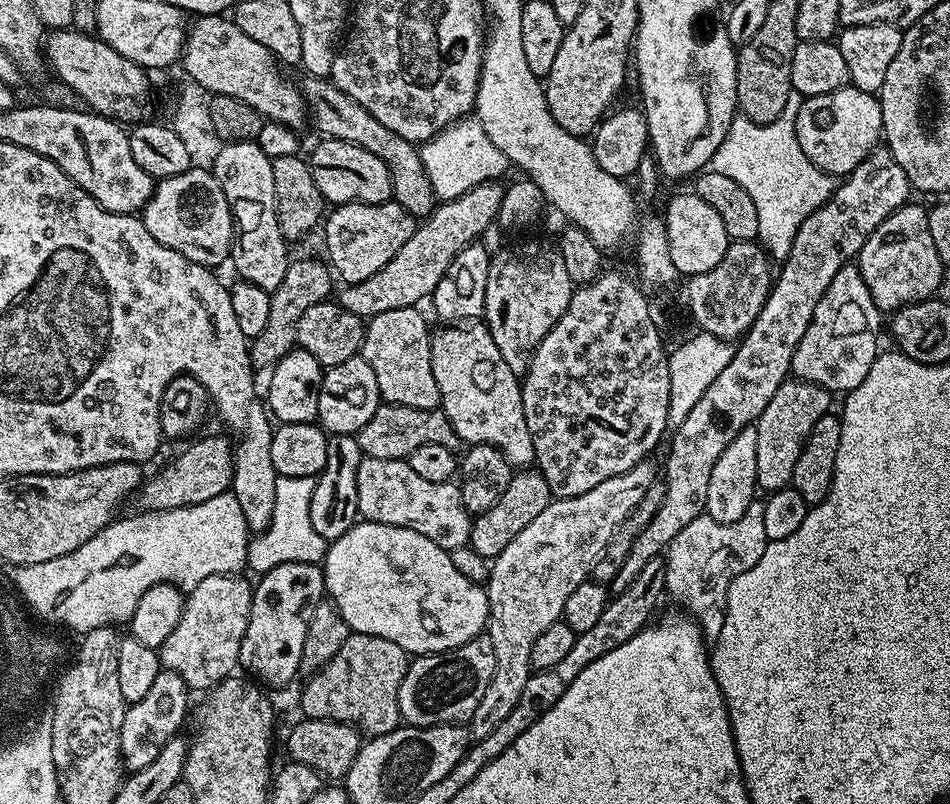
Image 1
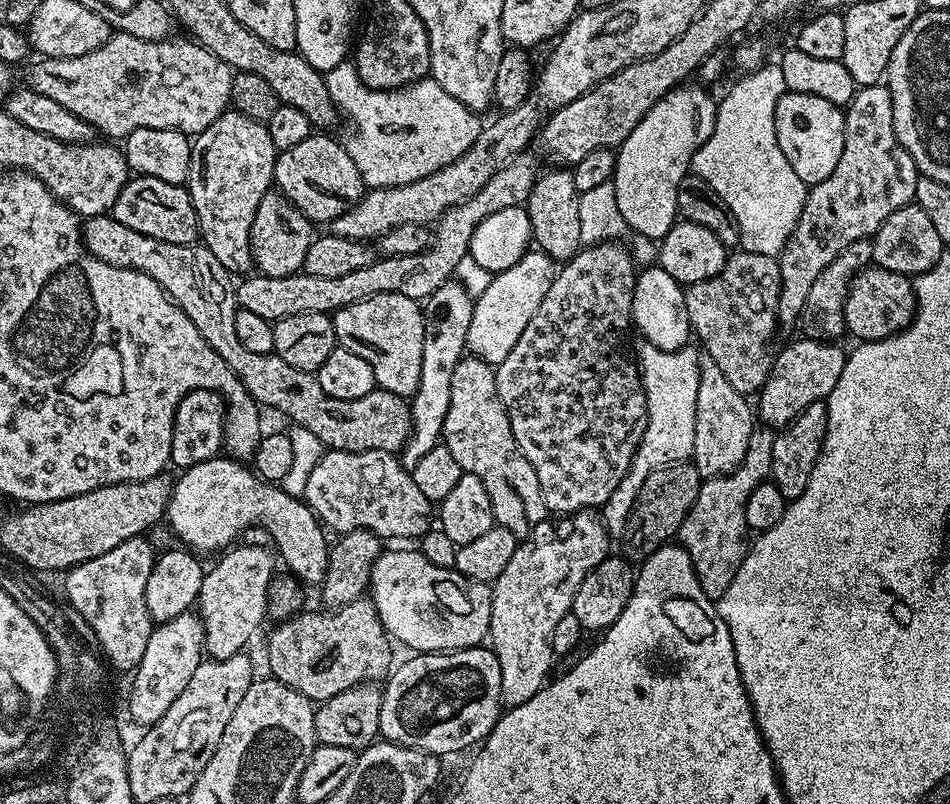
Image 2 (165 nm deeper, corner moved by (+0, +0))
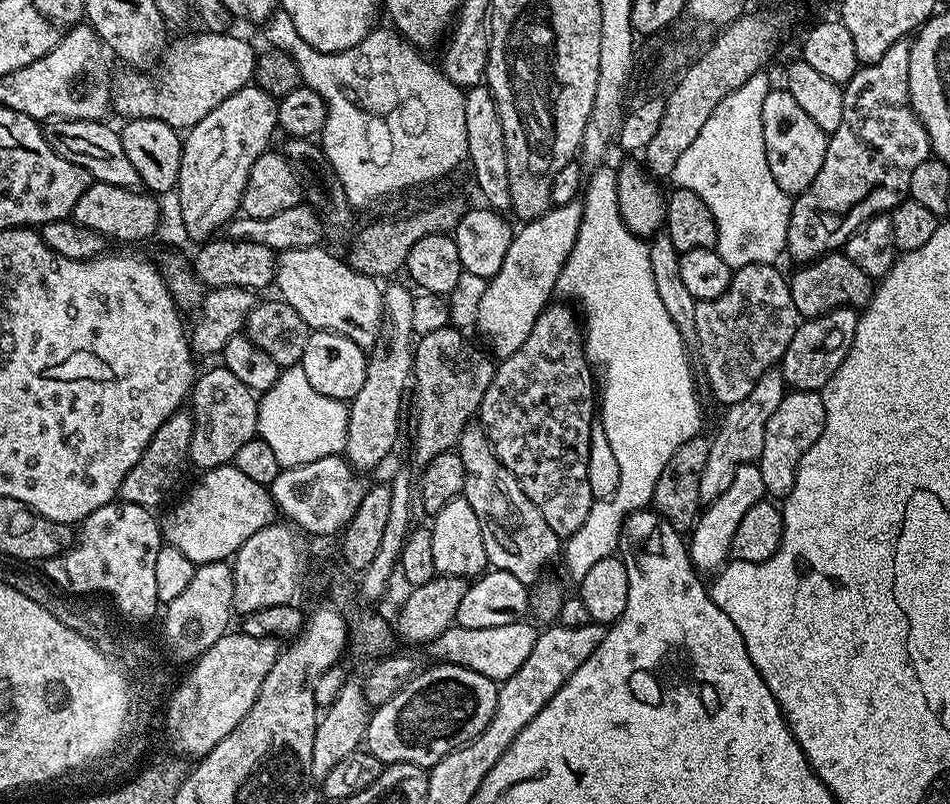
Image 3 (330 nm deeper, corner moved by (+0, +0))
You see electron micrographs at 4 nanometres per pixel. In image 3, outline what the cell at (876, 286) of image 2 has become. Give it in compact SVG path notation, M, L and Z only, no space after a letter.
M843 251L830 252L826 256L820 256L810 264L799 265L795 270L796 273L791 273L788 289L790 290L790 298L794 298L794 306L799 310L801 317L824 316L827 312L833 312L836 308L863 310L872 301L873 277L868 276L866 270L862 270L862 266L850 262L850 258L845 256Z

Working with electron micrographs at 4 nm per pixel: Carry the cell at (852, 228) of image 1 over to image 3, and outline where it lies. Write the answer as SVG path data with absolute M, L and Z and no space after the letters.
M907 39L894 42L878 62L856 69L854 78L843 85L842 122L838 130L828 137L826 158L822 158L822 170L818 178L810 182L805 192L792 201L790 226L788 227L787 255L796 259L797 265L810 264L820 256L843 249L845 242L871 216L891 213L908 196L910 178L914 169L929 159L932 143L928 140L922 122L914 114L908 101L908 75L910 74L910 44Z

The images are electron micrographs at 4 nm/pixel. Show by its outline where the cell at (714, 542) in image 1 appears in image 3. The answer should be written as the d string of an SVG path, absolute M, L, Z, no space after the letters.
M779 367L771 368L742 398L742 402L734 402L723 409L724 417L720 420L720 429L710 440L710 458L706 458L706 470L702 470L701 501L716 500L734 482L734 474L738 474L738 466L757 463L762 454L762 441L766 439L766 422L770 422L770 414L778 410L778 402L782 402L786 391L784 376Z

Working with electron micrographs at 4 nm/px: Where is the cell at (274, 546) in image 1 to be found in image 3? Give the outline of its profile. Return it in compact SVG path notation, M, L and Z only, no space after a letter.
M299 366L281 371L278 382L270 386L258 400L259 439L274 450L281 468L302 466L318 458L339 456L346 446L348 433L348 404L343 400L326 398L306 382L306 370Z

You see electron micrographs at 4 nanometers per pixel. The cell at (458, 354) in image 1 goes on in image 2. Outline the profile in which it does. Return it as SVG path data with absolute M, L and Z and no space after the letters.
M465 355L458 366L454 366L450 410L446 410L442 443L454 454L462 471L482 478L482 486L486 486L486 494L490 494L492 519L499 527L523 538L546 519L538 474L534 474L534 466L520 453L514 430L510 430L510 418L502 406L502 398L498 398L496 369L477 356Z

